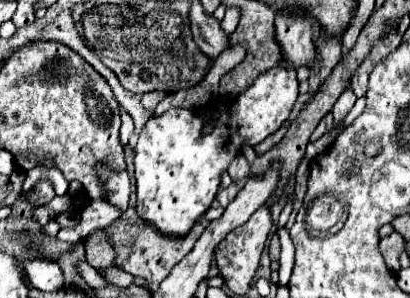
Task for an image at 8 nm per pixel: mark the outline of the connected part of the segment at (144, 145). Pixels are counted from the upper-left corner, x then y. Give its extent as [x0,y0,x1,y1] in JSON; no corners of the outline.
[134,67,298,235]

